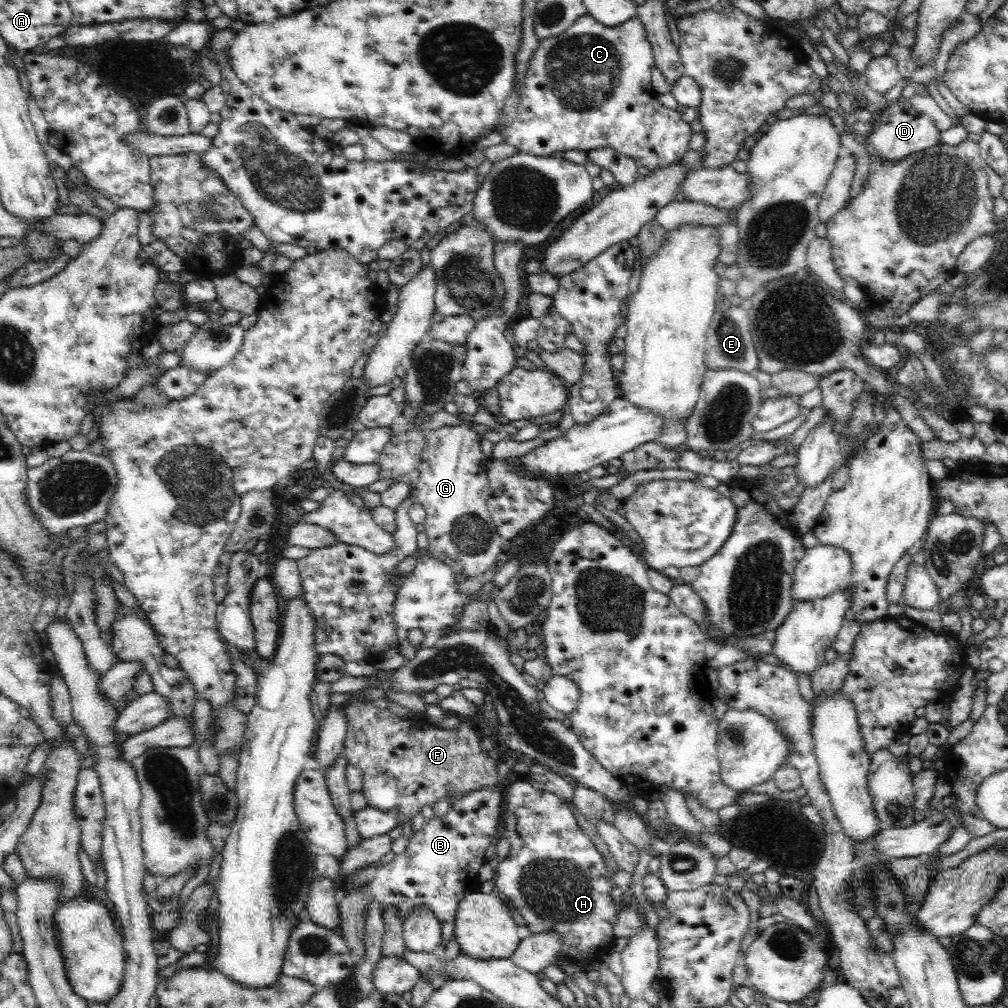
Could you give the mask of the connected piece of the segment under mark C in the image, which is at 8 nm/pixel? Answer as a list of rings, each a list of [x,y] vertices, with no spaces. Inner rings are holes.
[[[588,14],[580,16],[572,26],[566,28],[566,30],[558,34],[558,36],[548,37],[539,41],[538,48],[536,48],[534,54],[532,54],[530,66],[528,67],[529,72],[526,74],[522,84],[522,92],[520,94],[516,116],[506,128],[500,131],[501,140],[516,147],[519,152],[536,156],[555,156],[561,155],[567,150],[589,151],[609,146],[618,154],[630,157],[639,167],[646,166],[650,171],[653,171],[654,169],[675,163],[680,160],[688,150],[688,142],[690,142],[691,136],[690,125],[682,120],[680,111],[670,109],[660,104],[657,99],[659,94],[653,91],[651,77],[656,68],[653,48],[648,40],[644,25],[637,16],[613,27],[604,26]]]

